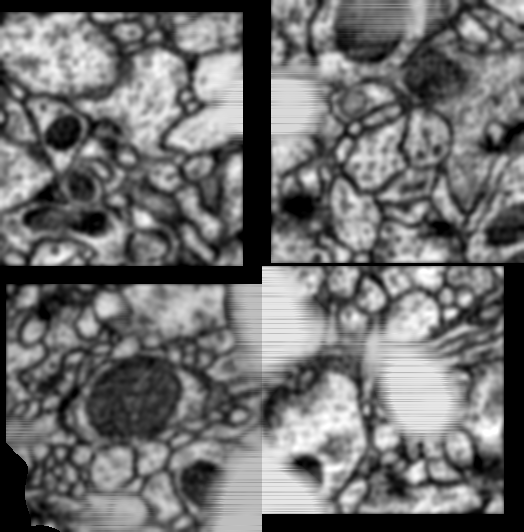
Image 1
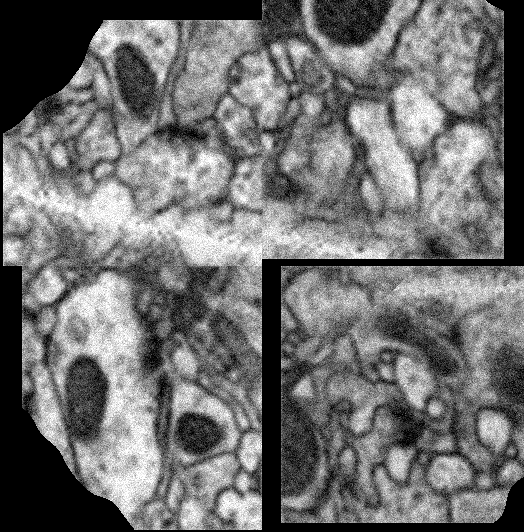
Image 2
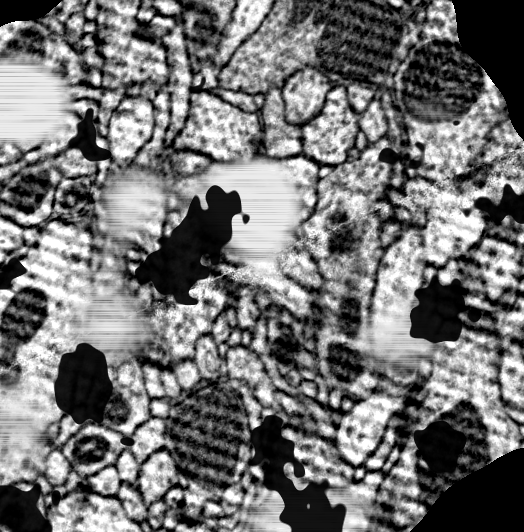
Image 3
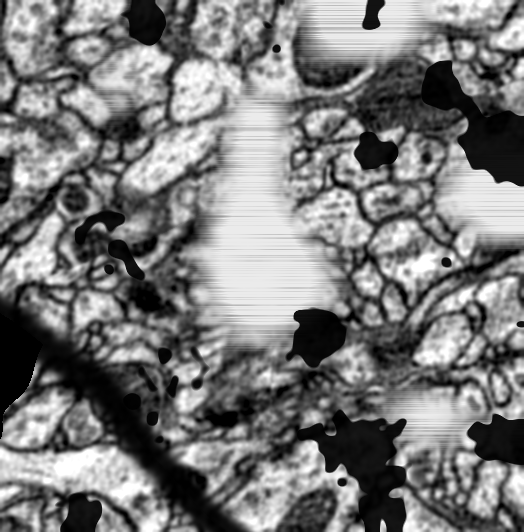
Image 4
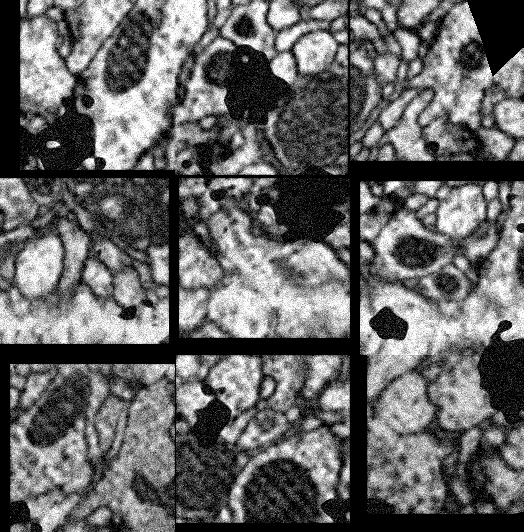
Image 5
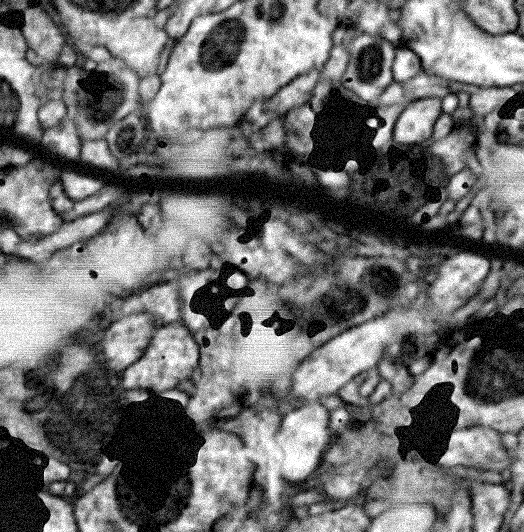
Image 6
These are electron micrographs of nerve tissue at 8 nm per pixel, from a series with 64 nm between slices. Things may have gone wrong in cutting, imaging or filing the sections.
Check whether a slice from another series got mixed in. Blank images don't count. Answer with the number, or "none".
none

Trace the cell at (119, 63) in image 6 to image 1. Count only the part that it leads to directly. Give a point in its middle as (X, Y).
(389, 437)

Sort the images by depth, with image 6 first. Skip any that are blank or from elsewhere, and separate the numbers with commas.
6, 3, 4, 5, 2, 1

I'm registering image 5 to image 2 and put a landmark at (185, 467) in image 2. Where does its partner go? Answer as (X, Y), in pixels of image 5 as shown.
(224, 32)

